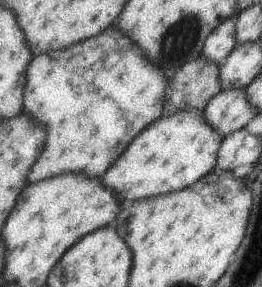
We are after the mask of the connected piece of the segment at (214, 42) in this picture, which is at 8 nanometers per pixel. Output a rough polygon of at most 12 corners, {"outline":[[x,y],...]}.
{"outline":[[235,18],[208,34],[200,56],[220,64],[233,50]]}

